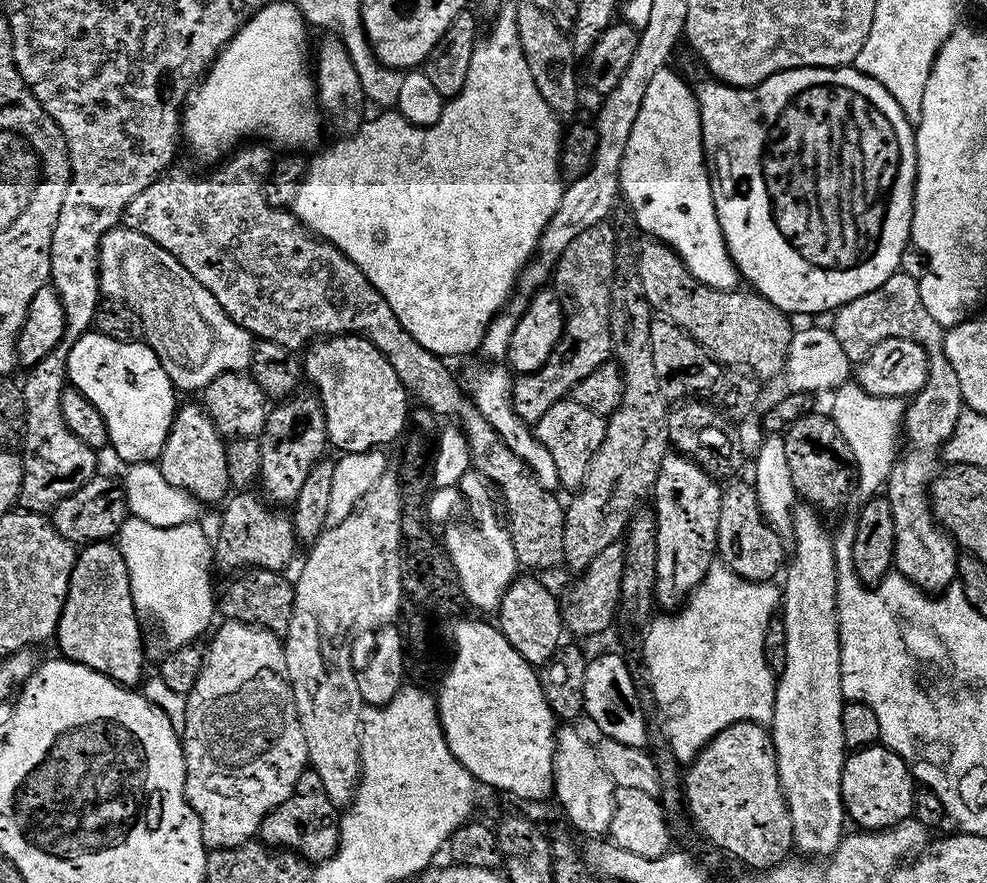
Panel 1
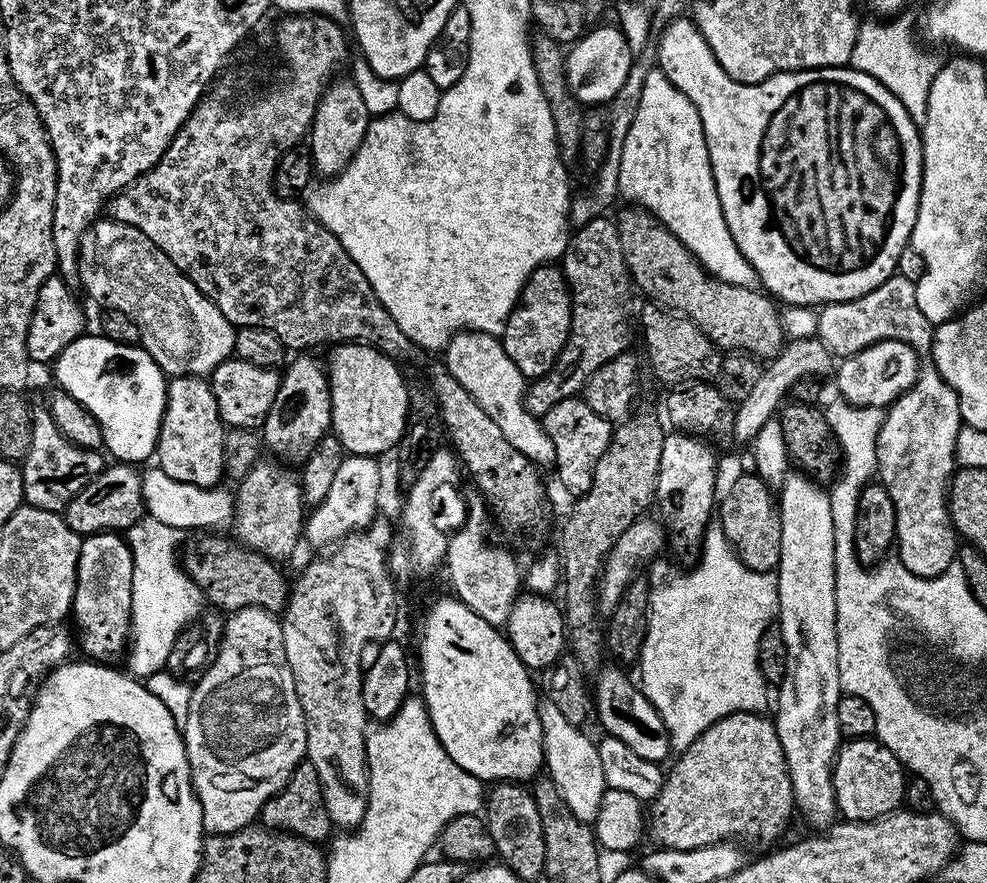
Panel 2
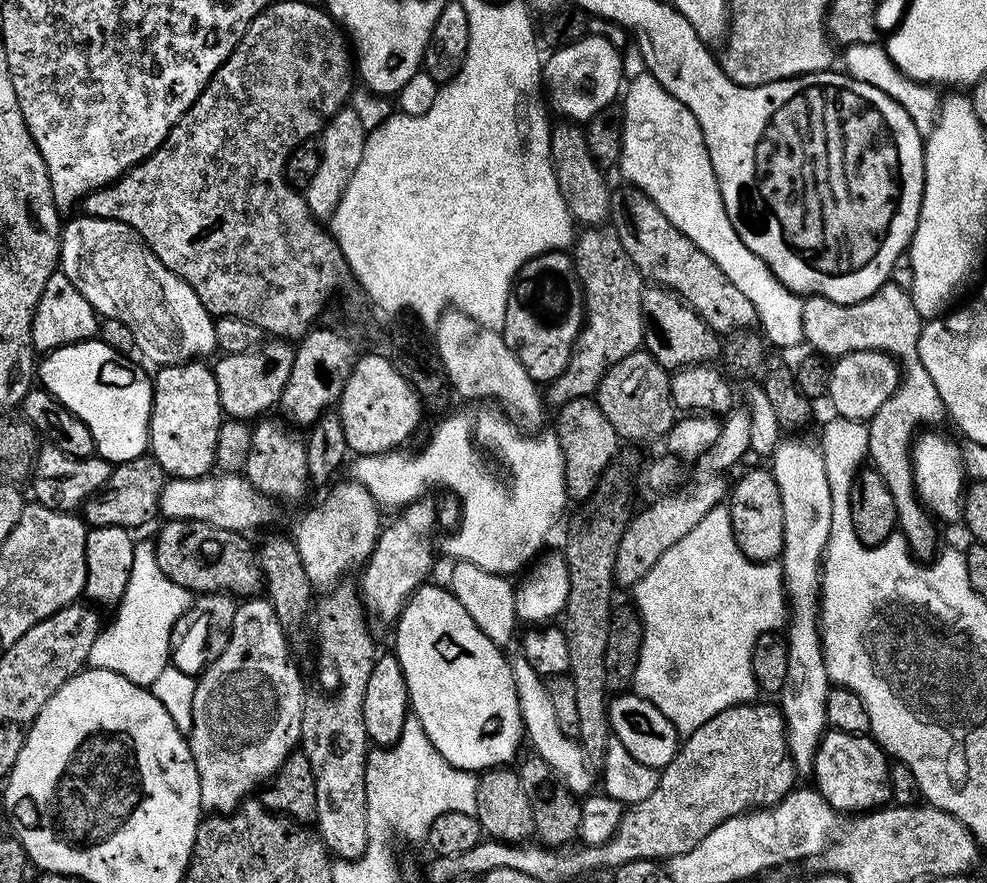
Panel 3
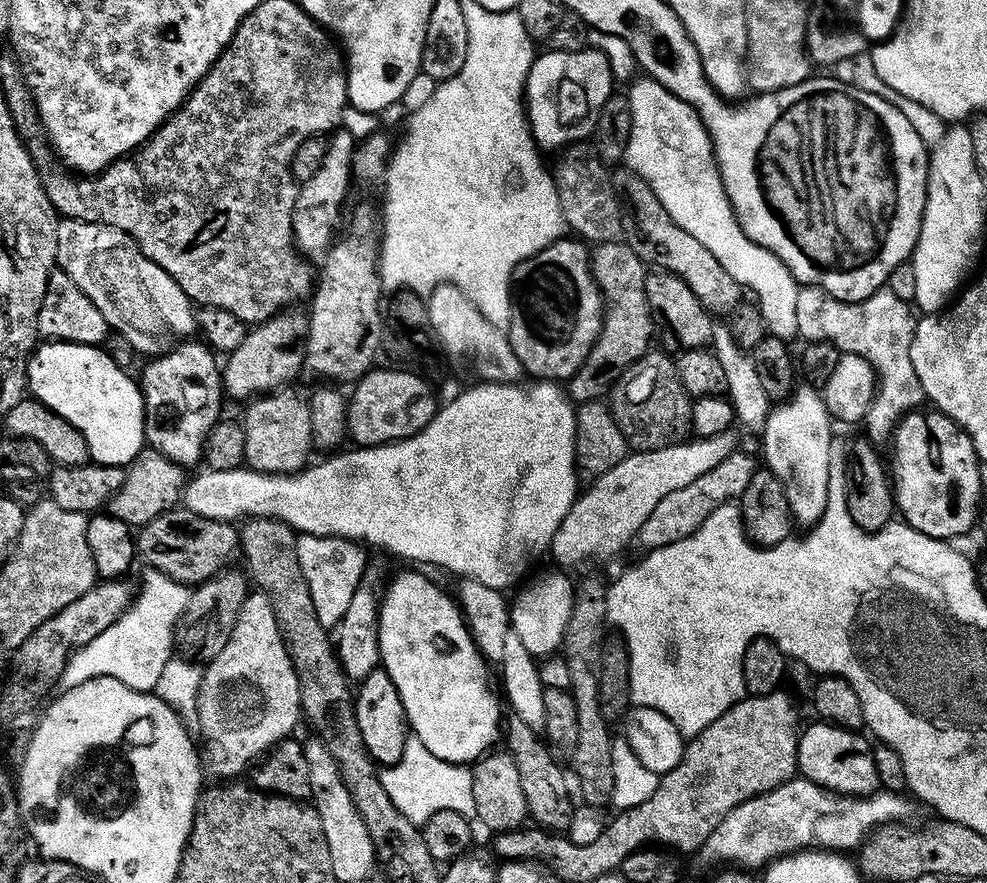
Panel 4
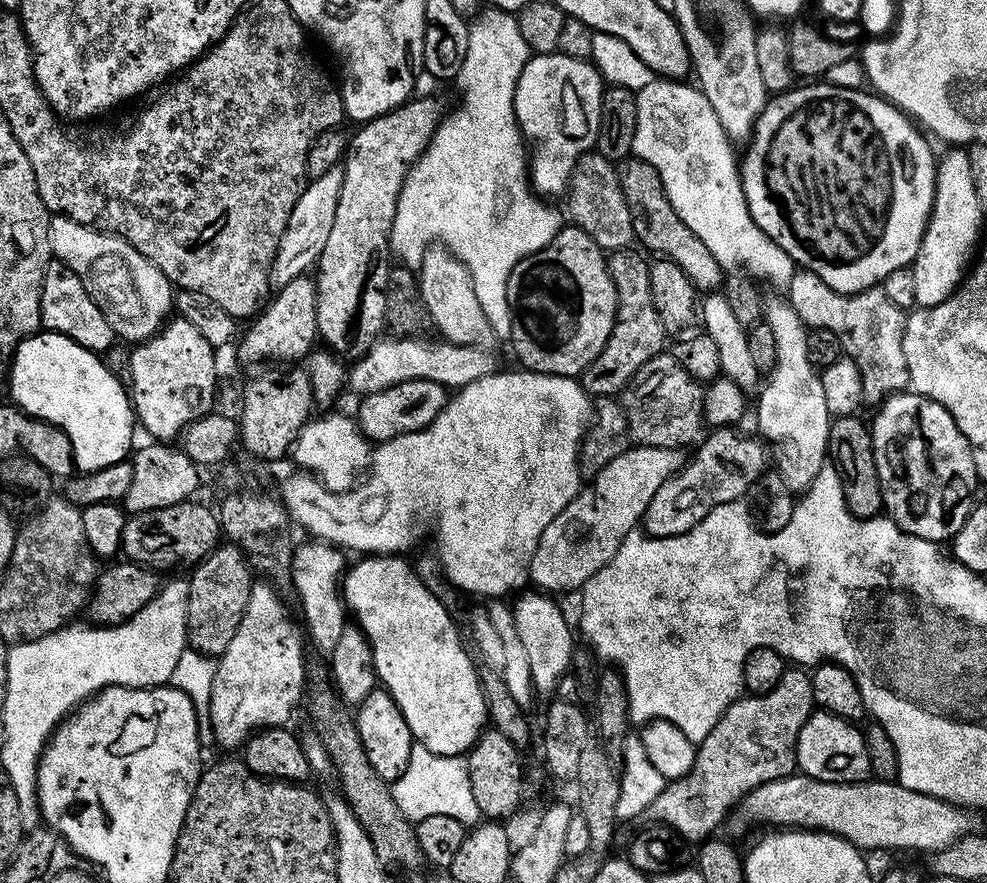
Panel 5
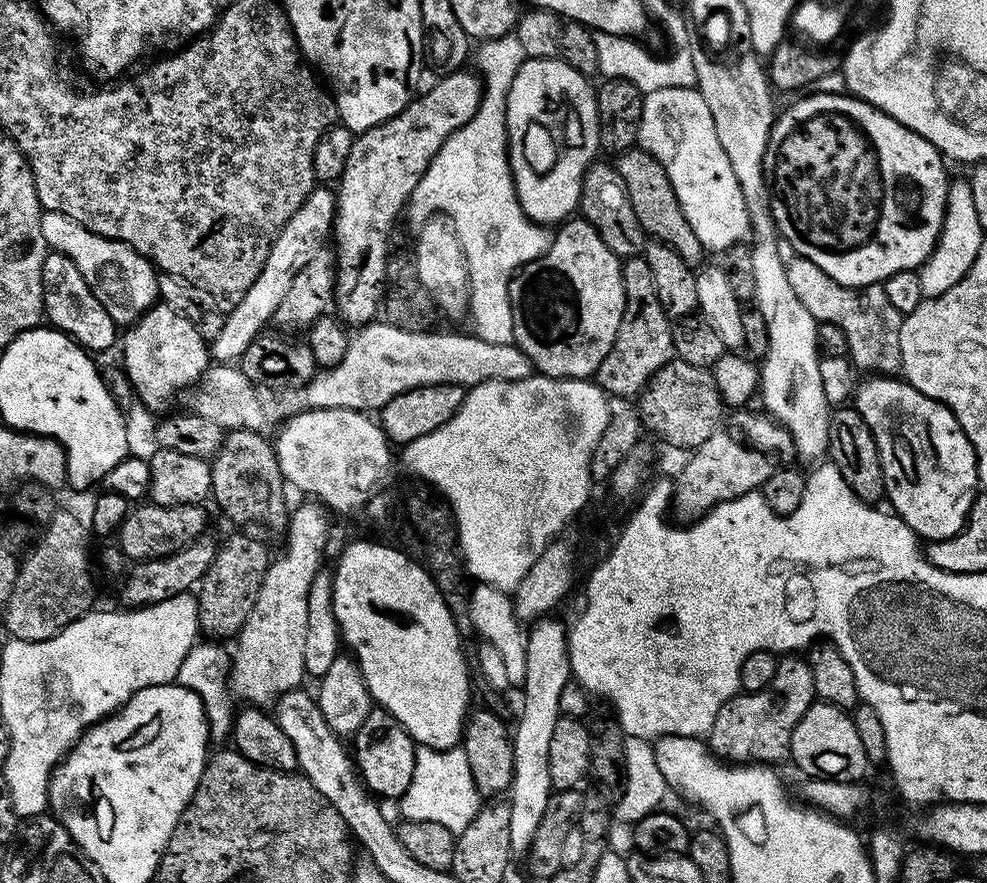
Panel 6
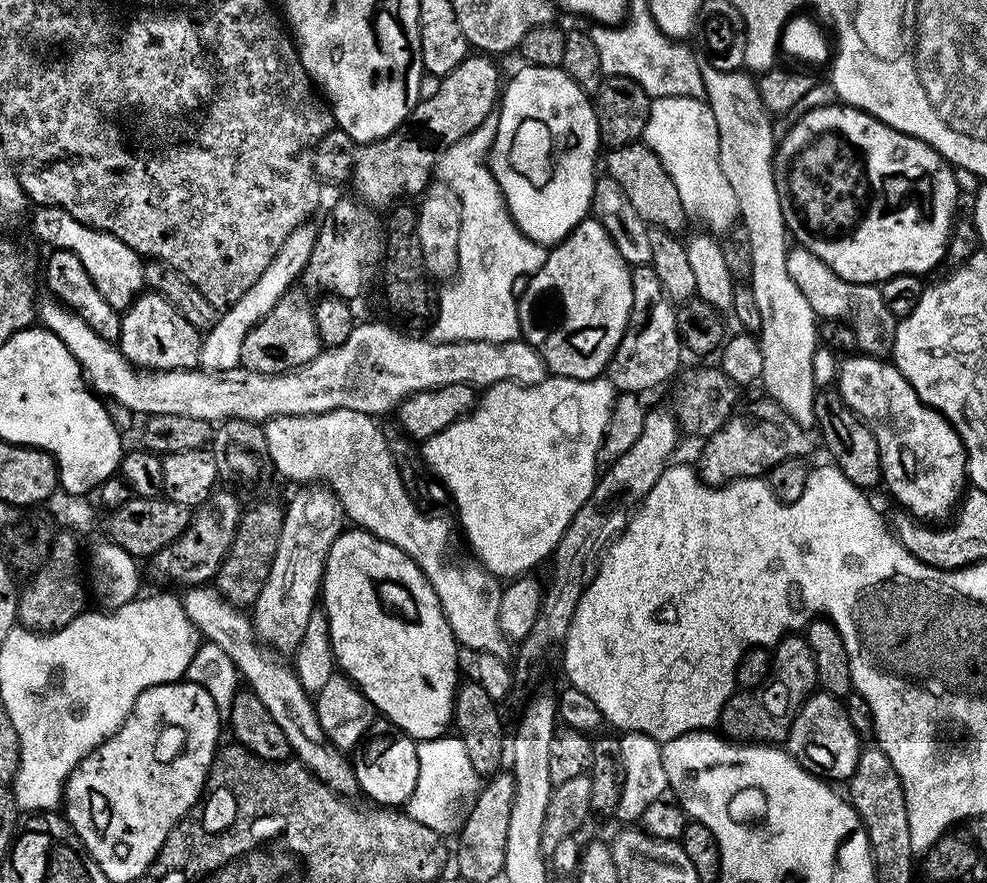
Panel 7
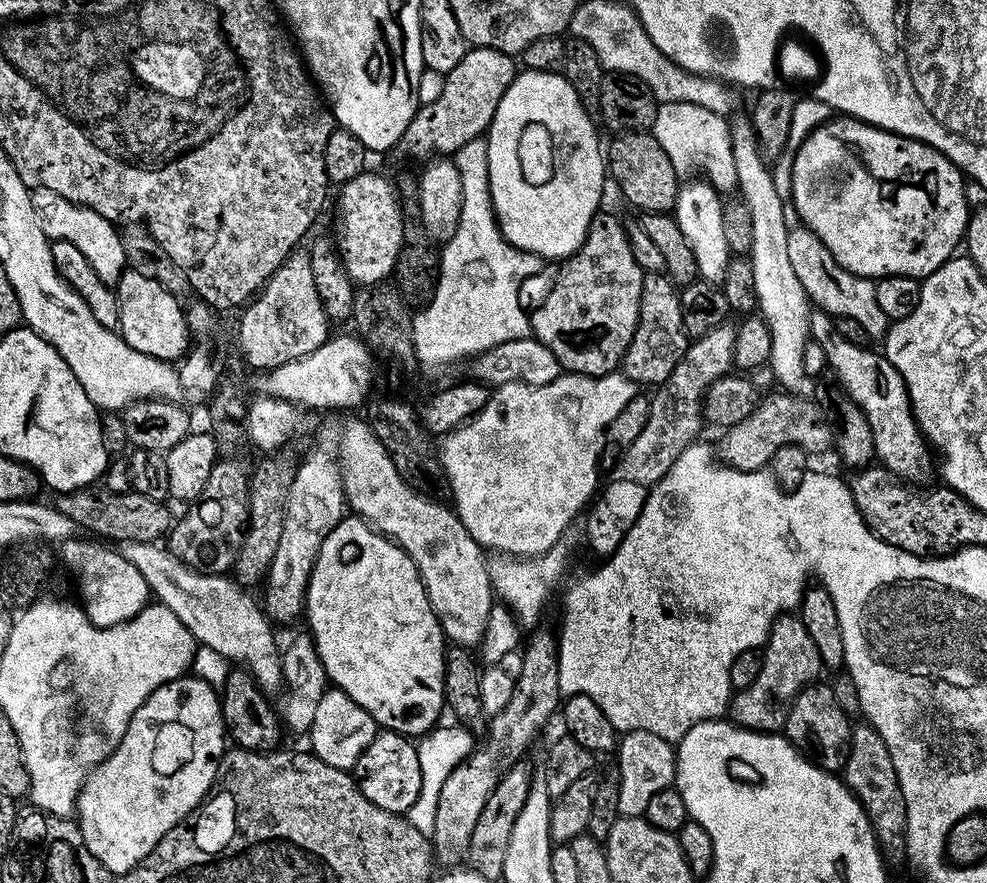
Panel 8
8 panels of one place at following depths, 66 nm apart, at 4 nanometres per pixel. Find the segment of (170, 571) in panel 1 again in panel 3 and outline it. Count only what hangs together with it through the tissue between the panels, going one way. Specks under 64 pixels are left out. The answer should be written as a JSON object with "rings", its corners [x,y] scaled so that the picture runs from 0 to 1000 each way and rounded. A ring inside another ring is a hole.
{"rings":[[[139,615],[136,641],[132,646],[132,659],[128,659],[126,675],[117,690],[118,699],[110,711],[108,708],[102,715],[95,732],[91,732],[88,755],[106,757],[124,763],[137,775],[153,777],[156,768],[160,768],[160,763],[164,763],[164,759],[171,755],[176,712],[183,706],[191,687],[190,667],[172,659],[172,655],[164,650],[157,619],[153,615]]]}

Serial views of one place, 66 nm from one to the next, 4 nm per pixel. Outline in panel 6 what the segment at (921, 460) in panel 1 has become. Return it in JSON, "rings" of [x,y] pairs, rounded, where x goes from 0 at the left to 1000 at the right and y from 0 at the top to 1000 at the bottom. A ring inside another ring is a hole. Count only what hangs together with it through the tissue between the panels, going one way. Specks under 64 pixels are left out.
{"rings":[[[803,289],[801,293],[797,296],[794,309],[796,315],[800,315],[800,324],[809,337],[809,342],[813,342],[813,347],[817,347],[817,351],[821,351],[821,356],[832,368],[847,367],[848,374],[855,379],[855,385],[859,388],[857,399],[862,411],[868,418],[871,416],[875,424],[911,422],[913,420],[912,407],[914,405],[912,375],[916,359],[910,351],[906,351],[902,337],[898,337],[896,325],[892,322],[881,322],[877,326],[858,326],[845,319],[845,315],[841,315],[841,310],[833,310],[833,306],[829,306],[829,301],[825,301],[825,297],[807,289]]]}

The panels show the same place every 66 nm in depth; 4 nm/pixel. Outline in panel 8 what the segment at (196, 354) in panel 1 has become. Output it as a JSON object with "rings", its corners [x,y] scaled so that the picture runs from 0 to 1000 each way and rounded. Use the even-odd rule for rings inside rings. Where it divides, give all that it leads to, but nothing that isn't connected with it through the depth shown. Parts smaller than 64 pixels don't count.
{"rings":[[[37,213],[32,217],[32,232],[34,242],[39,242],[43,265],[47,265],[50,273],[72,274],[74,279],[79,279],[79,283],[83,283],[87,297],[95,301],[95,310],[99,310],[103,319],[116,324],[122,318],[123,310],[128,306],[128,296],[122,273],[123,264],[114,250],[103,247],[95,238],[84,236],[82,231],[73,231],[67,224],[63,224],[63,220],[55,220],[55,215],[46,213]]]}

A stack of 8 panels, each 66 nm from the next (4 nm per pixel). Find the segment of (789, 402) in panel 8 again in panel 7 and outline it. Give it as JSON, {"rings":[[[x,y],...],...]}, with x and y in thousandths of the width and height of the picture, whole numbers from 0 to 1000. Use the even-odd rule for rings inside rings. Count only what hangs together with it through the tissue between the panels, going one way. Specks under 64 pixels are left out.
{"rings":[[[786,454],[759,456],[755,462],[754,467],[745,468],[712,502],[707,537],[718,552],[728,552],[749,541],[773,540],[790,521],[816,518],[823,505],[818,486],[812,484]]]}

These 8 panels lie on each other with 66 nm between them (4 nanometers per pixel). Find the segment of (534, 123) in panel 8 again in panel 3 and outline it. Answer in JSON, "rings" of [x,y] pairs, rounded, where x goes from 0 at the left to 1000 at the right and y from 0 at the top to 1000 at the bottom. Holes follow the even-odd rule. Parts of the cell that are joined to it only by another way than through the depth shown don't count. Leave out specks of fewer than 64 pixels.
{"rings":[[[597,39],[578,52],[562,55],[558,62],[549,72],[549,95],[558,126],[568,127],[572,137],[595,138],[629,108],[632,68],[614,42]]]}

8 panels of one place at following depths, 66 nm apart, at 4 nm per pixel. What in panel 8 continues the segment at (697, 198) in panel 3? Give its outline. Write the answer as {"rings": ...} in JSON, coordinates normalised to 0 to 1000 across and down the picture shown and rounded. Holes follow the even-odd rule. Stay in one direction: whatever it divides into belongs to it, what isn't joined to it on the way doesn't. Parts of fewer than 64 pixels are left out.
{"rings":[[[679,116],[666,121],[659,148],[667,156],[667,165],[675,170],[675,176],[687,197],[693,197],[700,190],[710,190],[713,194],[712,203],[726,217],[738,220],[738,216],[746,213],[742,149],[735,133],[711,120],[699,120],[699,116]]]}

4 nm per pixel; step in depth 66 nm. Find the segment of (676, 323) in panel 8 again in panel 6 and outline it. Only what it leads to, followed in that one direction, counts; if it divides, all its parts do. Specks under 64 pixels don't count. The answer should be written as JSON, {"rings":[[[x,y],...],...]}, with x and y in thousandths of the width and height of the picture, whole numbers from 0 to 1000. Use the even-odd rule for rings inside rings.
{"rings":[[[651,289],[635,291],[631,300],[634,347],[630,369],[626,369],[626,383],[622,383],[618,401],[614,401],[614,405],[610,405],[610,414],[606,414],[602,434],[616,448],[644,451],[657,436],[657,429],[683,405],[683,367],[674,353],[671,342],[667,342],[663,314],[659,310],[659,301],[655,301]]]}

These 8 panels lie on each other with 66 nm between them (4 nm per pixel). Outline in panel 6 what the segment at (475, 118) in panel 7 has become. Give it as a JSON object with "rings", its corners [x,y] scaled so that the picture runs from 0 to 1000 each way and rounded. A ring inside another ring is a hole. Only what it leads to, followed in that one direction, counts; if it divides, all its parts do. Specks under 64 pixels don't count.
{"rings":[[[467,79],[464,82],[455,82],[447,85],[444,97],[440,97],[440,102],[434,103],[432,106],[421,109],[414,113],[413,118],[407,123],[402,131],[395,134],[391,138],[387,138],[383,143],[379,143],[375,147],[364,151],[361,154],[359,165],[355,165],[355,179],[351,179],[351,193],[347,193],[340,219],[340,247],[338,250],[338,272],[340,267],[340,281],[338,280],[338,302],[340,305],[340,330],[338,332],[338,349],[350,368],[368,369],[378,366],[382,361],[383,354],[386,352],[389,342],[389,325],[391,324],[391,297],[393,296],[393,287],[395,277],[393,271],[397,267],[397,253],[401,249],[401,243],[409,236],[409,230],[418,225],[424,206],[428,202],[428,197],[432,197],[432,193],[436,188],[436,183],[444,174],[444,170],[448,170],[448,165],[452,161],[452,156],[460,147],[464,147],[476,138],[476,134],[480,134],[480,129],[486,119],[486,112],[490,105],[490,96],[483,83],[478,79]]]}

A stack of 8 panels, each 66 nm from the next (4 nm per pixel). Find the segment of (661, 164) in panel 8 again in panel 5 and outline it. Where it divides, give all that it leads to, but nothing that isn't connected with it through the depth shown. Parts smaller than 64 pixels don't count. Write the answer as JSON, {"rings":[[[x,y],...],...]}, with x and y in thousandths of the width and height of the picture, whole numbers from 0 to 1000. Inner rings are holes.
{"rings":[[[637,179],[624,186],[624,195],[628,199],[630,220],[638,233],[642,265],[646,276],[649,276],[647,280],[658,281],[666,291],[681,294],[710,332],[717,333],[728,327],[732,322],[729,298],[723,288],[719,288],[719,283],[715,283],[715,274],[711,274],[711,270],[707,270],[707,265],[703,265],[703,260],[699,260],[699,256],[687,247],[687,238],[679,233],[679,224],[675,224],[671,202],[667,202],[663,188],[653,181]]]}

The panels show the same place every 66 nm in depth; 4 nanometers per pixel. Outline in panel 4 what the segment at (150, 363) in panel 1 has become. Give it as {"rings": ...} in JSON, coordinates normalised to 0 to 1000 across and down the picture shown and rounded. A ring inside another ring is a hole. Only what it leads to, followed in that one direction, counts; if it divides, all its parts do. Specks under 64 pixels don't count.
{"rings":[[[45,387],[28,404],[27,443],[51,464],[67,473],[71,482],[78,485],[87,496],[90,518],[106,528],[129,528],[138,520],[142,508],[147,506],[146,497],[146,448],[141,434],[130,427],[105,399],[104,393],[95,390],[67,390]]]}

